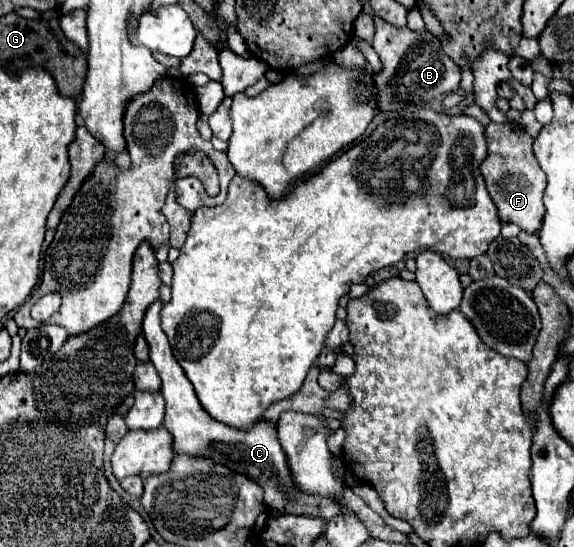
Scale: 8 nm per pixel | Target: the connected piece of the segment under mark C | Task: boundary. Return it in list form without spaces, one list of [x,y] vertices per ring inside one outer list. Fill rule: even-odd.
[[[156,300],[148,306],[142,332],[146,336],[146,342],[150,346],[150,362],[154,364],[156,372],[162,378],[162,396],[166,402],[166,416],[164,416],[164,428],[172,434],[172,448],[176,454],[188,454],[188,456],[202,456],[220,462],[222,466],[244,474],[252,482],[264,488],[264,500],[270,508],[286,510],[290,514],[304,514],[304,516],[314,516],[322,520],[330,520],[342,512],[338,502],[330,502],[324,498],[314,498],[314,496],[304,496],[296,490],[292,484],[284,452],[280,448],[280,442],[276,440],[276,424],[268,422],[258,422],[254,430],[230,430],[230,426],[222,426],[220,422],[214,422],[202,406],[198,406],[198,398],[194,398],[194,388],[182,374],[182,368],[172,356],[170,342],[160,326],[160,310],[162,302]]]

